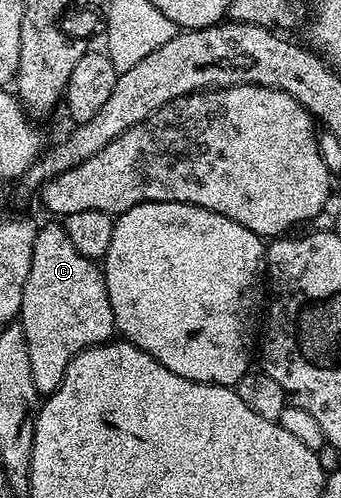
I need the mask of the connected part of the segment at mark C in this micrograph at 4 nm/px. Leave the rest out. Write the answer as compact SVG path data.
M55 224L39 225L37 239L33 243L33 263L29 267L29 279L25 279L25 295L21 299L18 315L29 345L29 368L33 370L33 383L40 395L49 395L57 388L69 363L80 351L102 345L117 333L102 268L77 251L62 224Z

